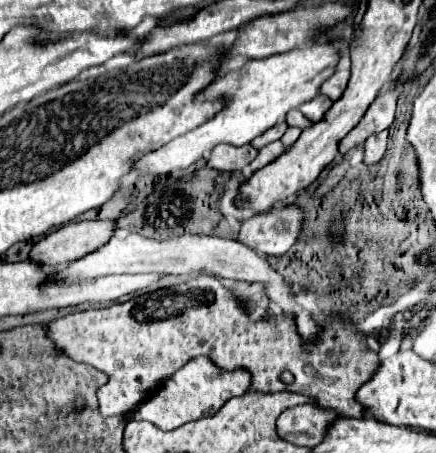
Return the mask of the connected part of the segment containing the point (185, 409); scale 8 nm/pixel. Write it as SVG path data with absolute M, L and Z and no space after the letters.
M193 358L189 360L171 380L165 380L163 386L147 398L143 404L139 404L133 412L133 420L149 420L161 430L175 430L187 422L199 420L203 416L215 414L229 398L245 394L249 388L249 372L247 370L235 370L235 372L223 372L217 366L209 362L209 358Z

